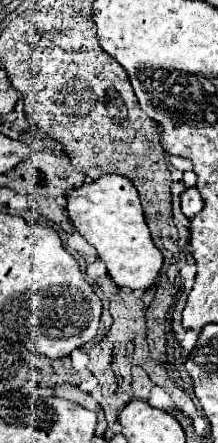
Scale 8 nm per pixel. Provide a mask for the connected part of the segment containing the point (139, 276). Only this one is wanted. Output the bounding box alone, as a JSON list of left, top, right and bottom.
[66,173,164,293]

